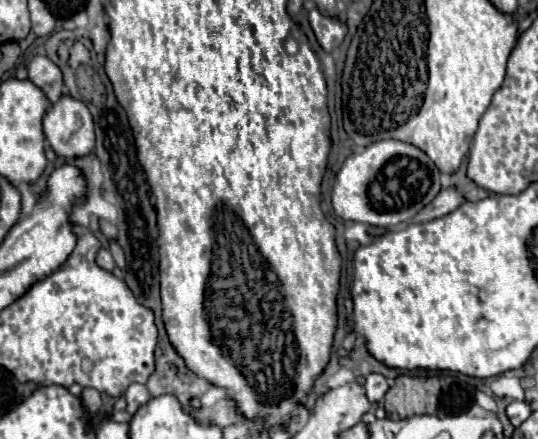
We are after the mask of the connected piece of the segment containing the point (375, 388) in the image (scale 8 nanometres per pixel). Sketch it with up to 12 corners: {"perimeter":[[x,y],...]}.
{"perimeter":[[368,374],[364,388],[372,404],[380,402],[388,390],[382,374]]}

